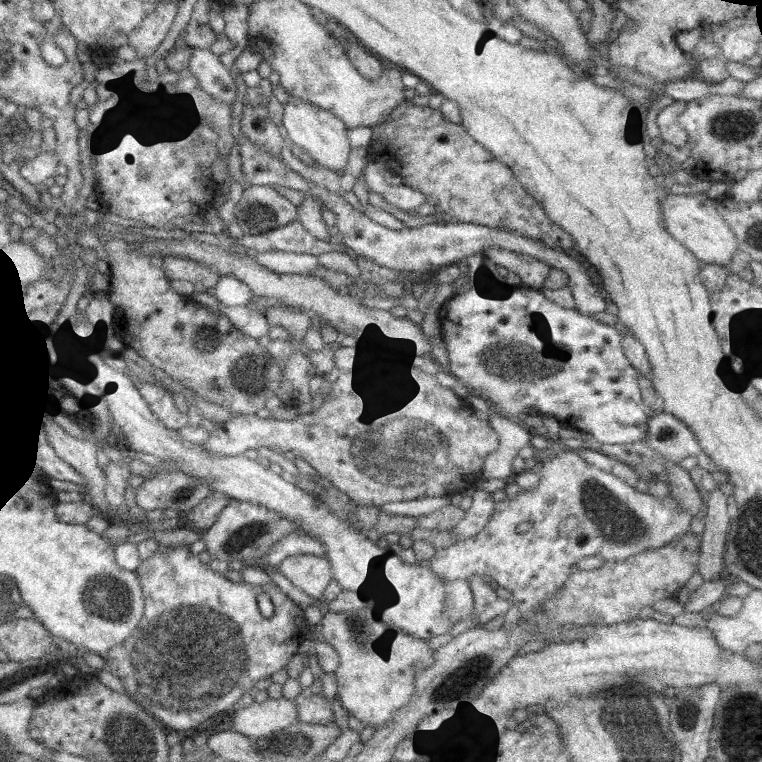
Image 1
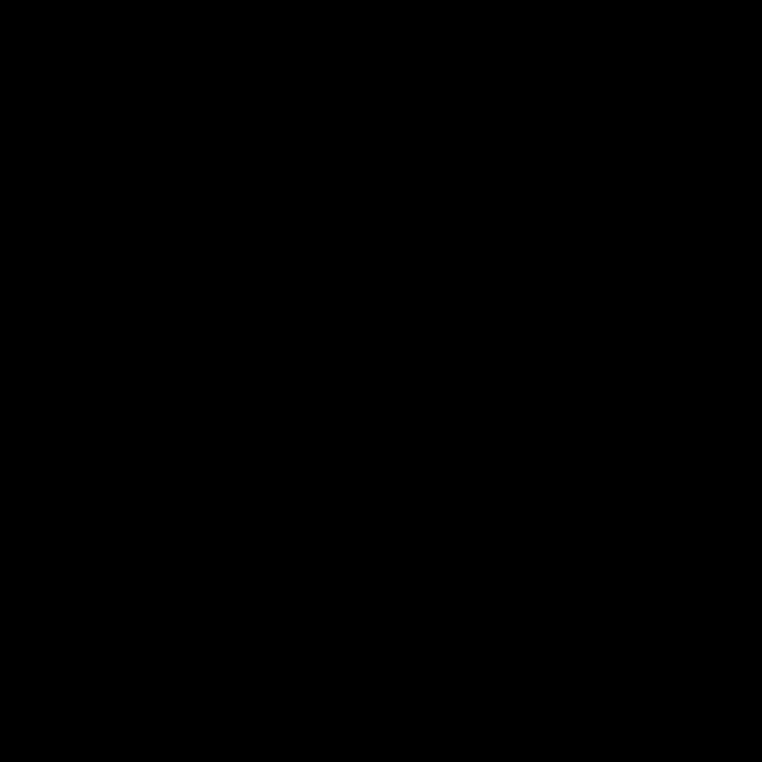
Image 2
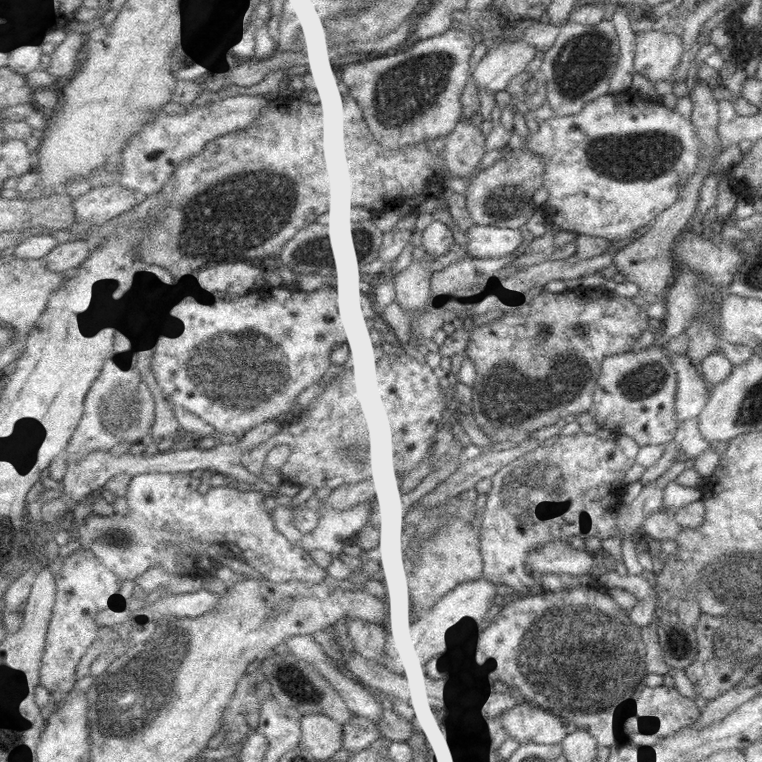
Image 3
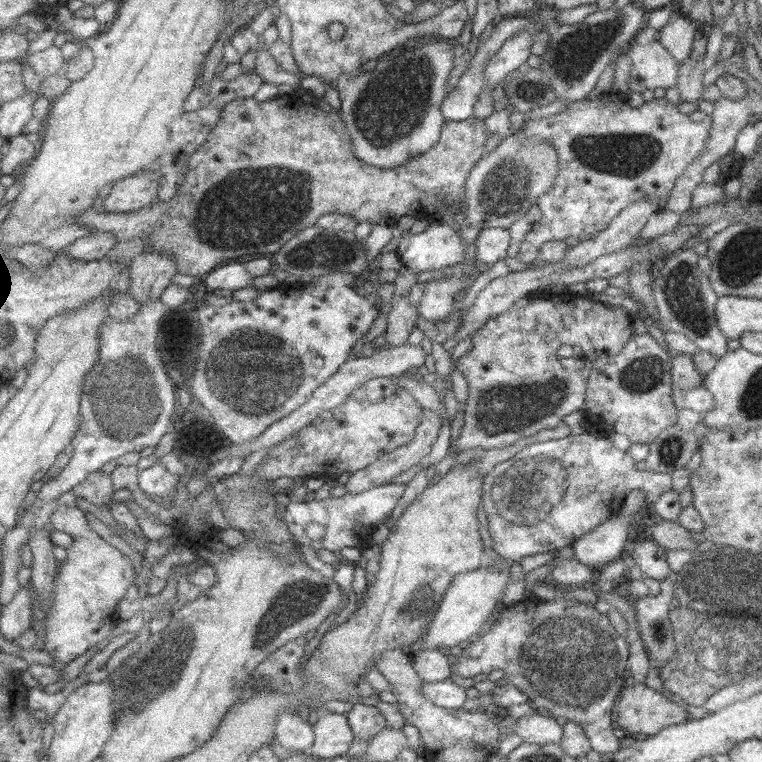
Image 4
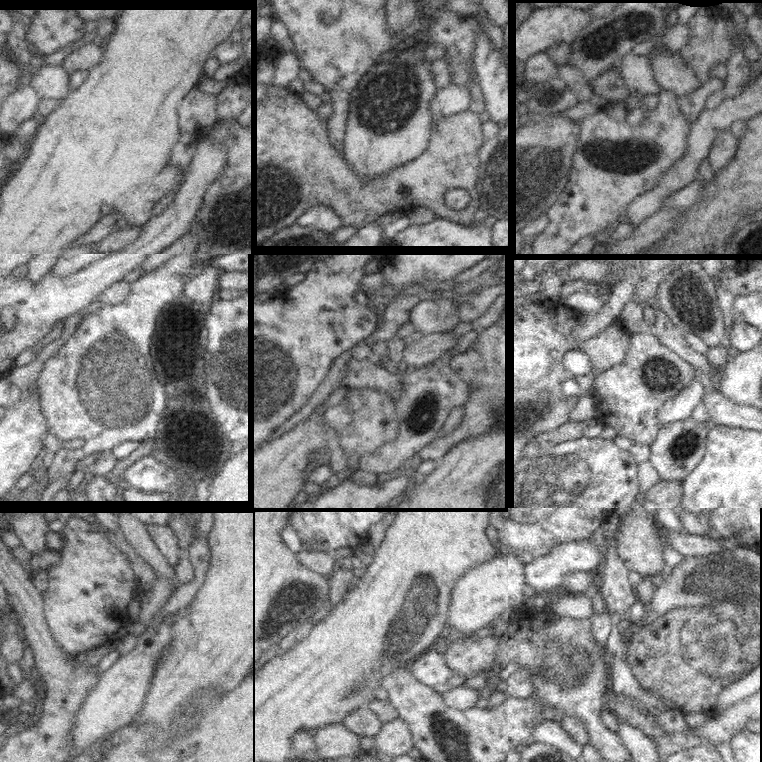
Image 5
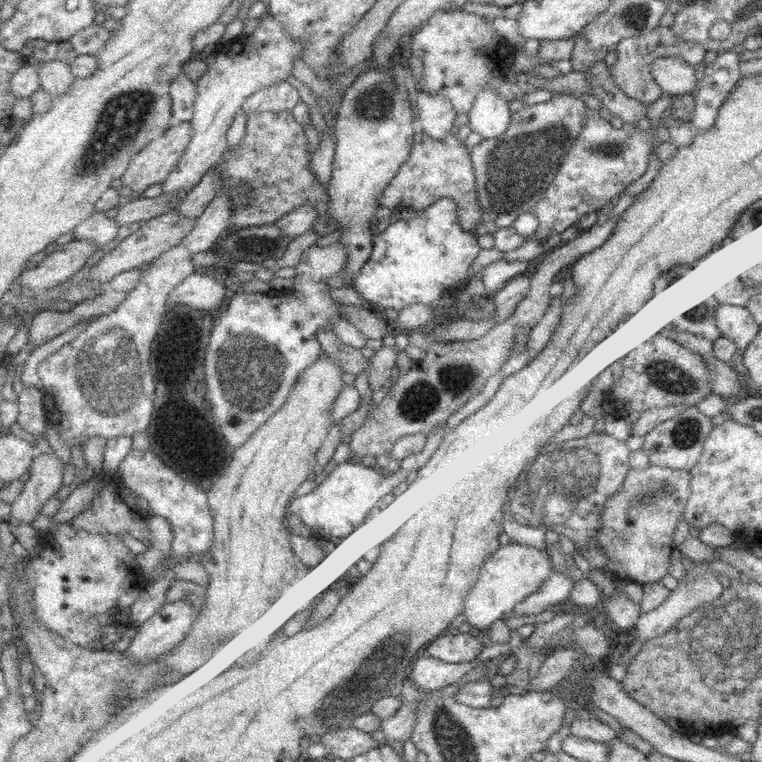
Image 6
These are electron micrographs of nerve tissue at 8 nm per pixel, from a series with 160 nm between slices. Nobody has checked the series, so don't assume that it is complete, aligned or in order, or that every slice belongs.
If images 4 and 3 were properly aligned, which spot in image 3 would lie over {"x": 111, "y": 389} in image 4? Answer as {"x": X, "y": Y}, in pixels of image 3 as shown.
{"x": 102, "y": 391}

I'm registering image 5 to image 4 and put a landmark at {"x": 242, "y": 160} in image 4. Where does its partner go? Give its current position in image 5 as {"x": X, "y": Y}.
{"x": 238, "y": 170}

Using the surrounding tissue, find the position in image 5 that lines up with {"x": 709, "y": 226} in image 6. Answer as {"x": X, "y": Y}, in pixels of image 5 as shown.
{"x": 725, "y": 240}

